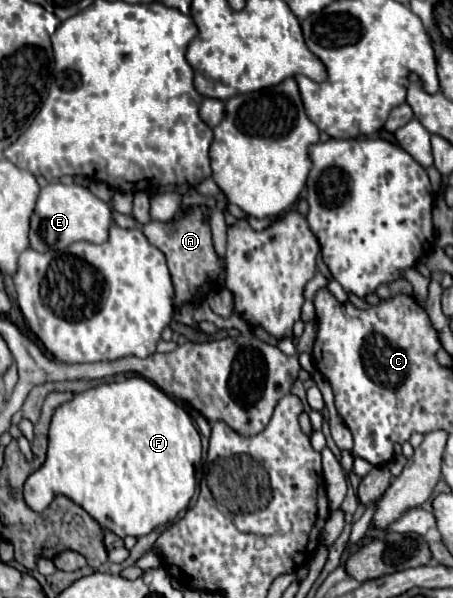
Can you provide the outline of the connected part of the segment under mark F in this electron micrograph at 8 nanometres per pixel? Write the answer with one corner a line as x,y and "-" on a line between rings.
129,377
121,383
107,383
107,385
97,385
91,387
83,393
77,393
71,401
59,405
53,413
51,419
51,427
49,427
49,447
47,447
47,457
45,463
27,477
25,481
25,501
33,511
45,511
49,507
49,503
57,497
57,495
65,495
69,497
73,503
77,503
79,507
83,507
95,521
99,521
99,525
103,529
113,531
119,537
143,537
147,533
151,533
157,527
163,527
167,523
171,523
181,511
187,509
189,499
193,497
193,493
197,489
197,471
201,465
201,435
197,431
197,427
193,425
193,419
189,417
189,413
183,409
183,405
179,405
173,397
169,397
165,391
161,391
157,385
153,385
151,381
143,379
143,377

